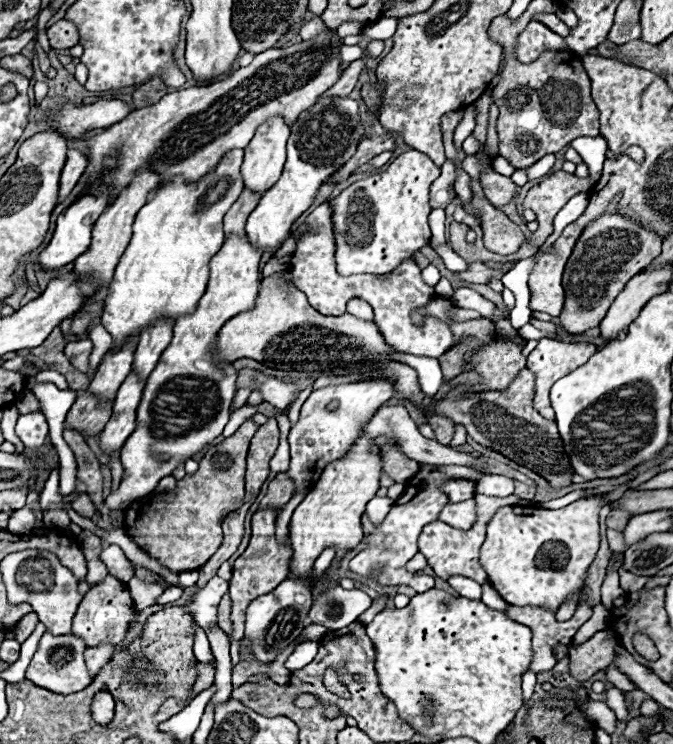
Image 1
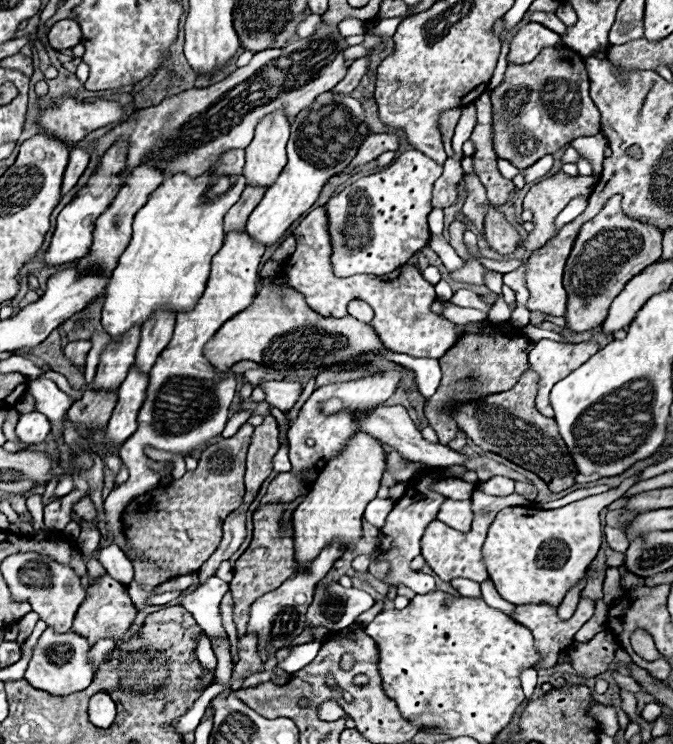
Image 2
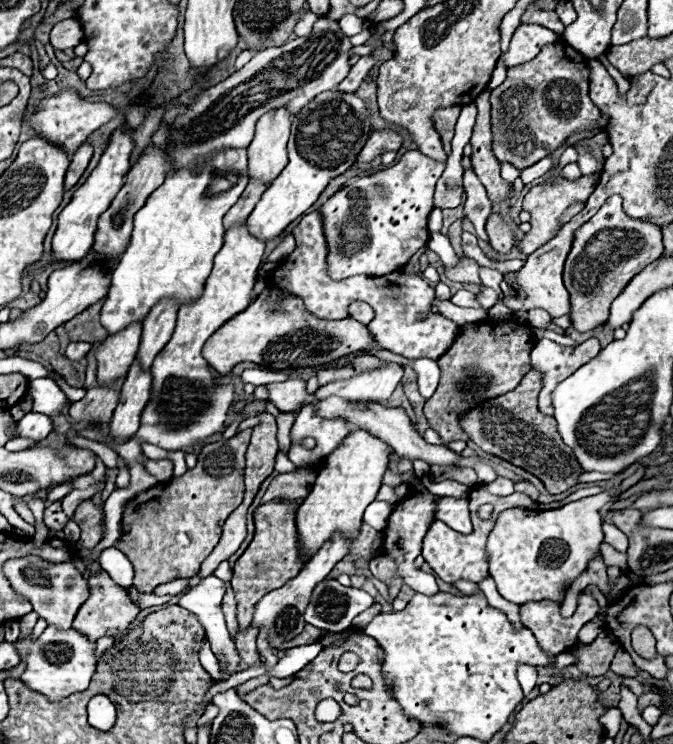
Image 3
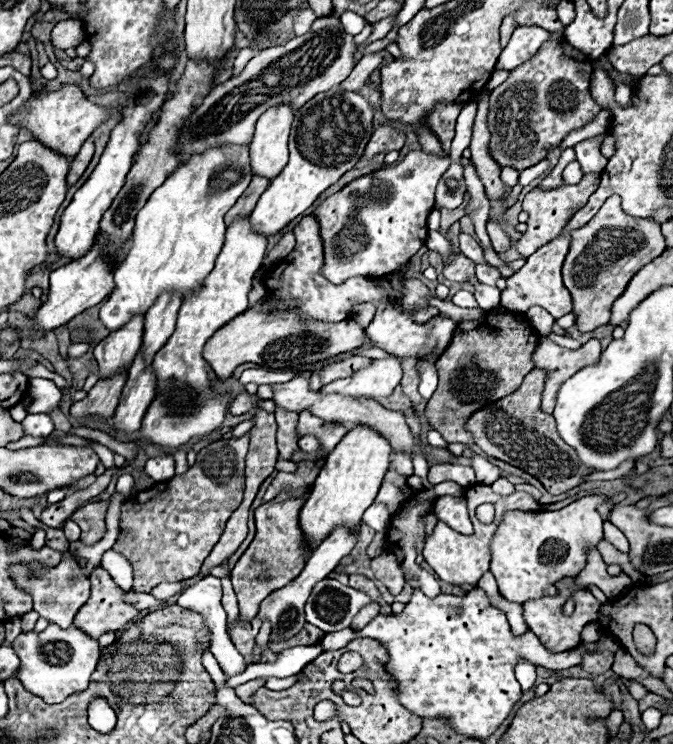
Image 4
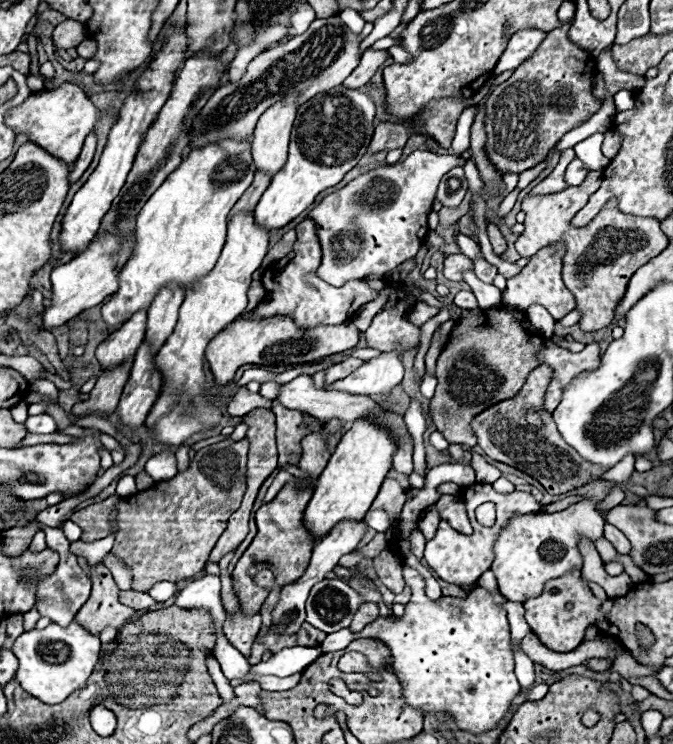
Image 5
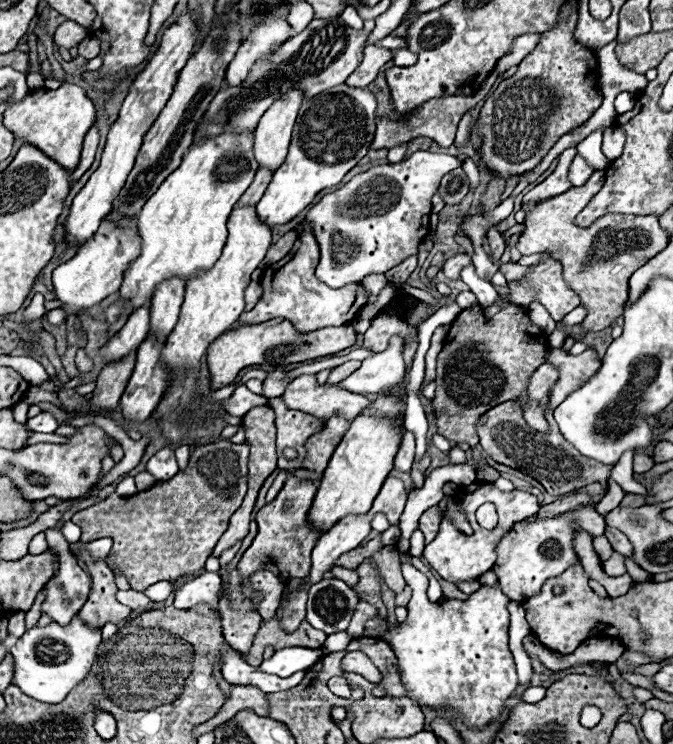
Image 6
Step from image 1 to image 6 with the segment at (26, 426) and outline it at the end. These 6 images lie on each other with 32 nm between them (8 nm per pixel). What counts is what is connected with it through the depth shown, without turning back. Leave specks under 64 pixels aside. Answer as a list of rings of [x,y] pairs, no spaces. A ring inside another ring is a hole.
[[[42,412],[42,414],[34,416],[34,418],[28,418],[26,426],[28,426],[28,430],[32,430],[32,432],[44,432],[44,434],[50,434],[50,432],[54,432],[54,430],[58,428],[58,422],[54,420],[52,414]]]

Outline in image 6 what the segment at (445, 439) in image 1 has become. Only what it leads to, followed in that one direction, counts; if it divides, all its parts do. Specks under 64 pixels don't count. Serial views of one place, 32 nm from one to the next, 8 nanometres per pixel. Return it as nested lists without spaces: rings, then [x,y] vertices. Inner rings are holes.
[[[498,288],[500,300],[488,308],[476,306],[470,310],[460,312],[460,316],[452,322],[452,328],[446,336],[444,348],[438,356],[436,368],[436,396],[432,400],[432,412],[436,418],[438,434],[442,434],[450,442],[466,442],[472,448],[478,444],[478,434],[474,430],[476,420],[490,408],[506,400],[518,400],[528,386],[530,374],[542,364],[546,354],[546,336],[544,332],[534,326],[520,306],[512,306],[506,300],[508,288]]]

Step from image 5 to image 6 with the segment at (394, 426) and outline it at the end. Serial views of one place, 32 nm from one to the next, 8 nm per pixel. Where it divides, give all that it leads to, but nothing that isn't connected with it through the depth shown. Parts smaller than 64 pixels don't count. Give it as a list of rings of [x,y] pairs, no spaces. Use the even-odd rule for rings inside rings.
[[[302,374],[294,378],[286,386],[282,400],[286,406],[290,406],[290,410],[302,410],[322,420],[342,416],[348,422],[360,416],[372,402],[366,396],[350,394],[346,390],[338,390],[336,386],[318,386],[314,374]]]

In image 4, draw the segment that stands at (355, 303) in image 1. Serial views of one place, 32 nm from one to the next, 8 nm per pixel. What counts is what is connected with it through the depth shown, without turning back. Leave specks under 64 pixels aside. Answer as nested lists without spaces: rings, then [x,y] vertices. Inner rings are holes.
[[[356,304],[356,306],[352,308],[350,318],[354,318],[362,328],[366,328],[366,326],[372,322],[374,312],[376,312],[376,308],[374,308],[372,304]]]

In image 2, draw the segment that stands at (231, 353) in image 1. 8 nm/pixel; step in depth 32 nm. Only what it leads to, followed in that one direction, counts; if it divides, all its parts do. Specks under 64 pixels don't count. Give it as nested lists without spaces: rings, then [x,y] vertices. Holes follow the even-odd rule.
[[[282,276],[264,278],[264,286],[254,298],[254,304],[250,306],[250,310],[244,310],[242,314],[230,318],[230,322],[226,322],[222,330],[218,330],[218,334],[210,340],[210,346],[206,346],[206,356],[210,358],[210,362],[214,362],[214,366],[218,366],[218,370],[228,370],[232,364],[240,360],[254,360],[262,366],[274,366],[274,370],[300,370],[300,368],[322,370],[322,368],[332,368],[336,364],[352,364],[366,354],[380,354],[388,350],[380,342],[372,324],[360,322],[348,314],[344,318],[320,316],[312,308],[308,308],[304,296],[296,292],[294,288],[290,288],[284,280],[286,278]]]

